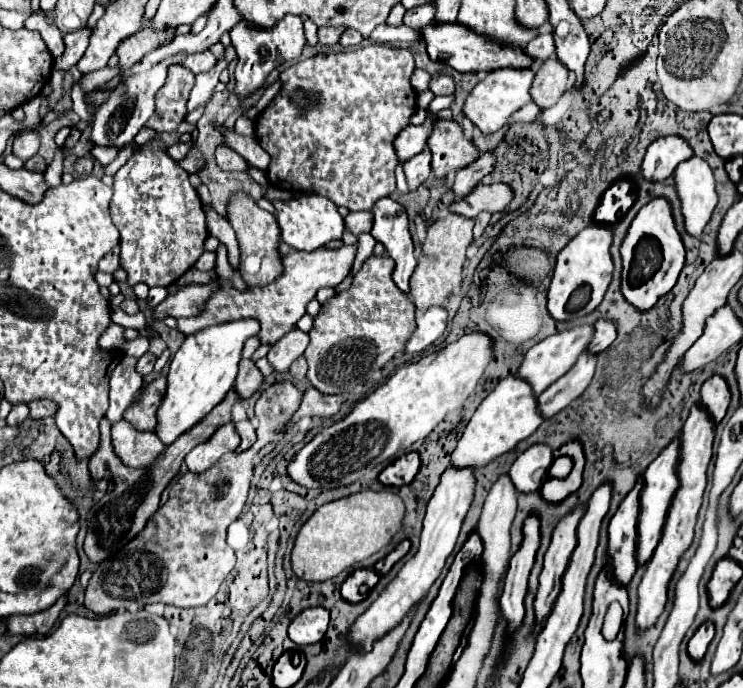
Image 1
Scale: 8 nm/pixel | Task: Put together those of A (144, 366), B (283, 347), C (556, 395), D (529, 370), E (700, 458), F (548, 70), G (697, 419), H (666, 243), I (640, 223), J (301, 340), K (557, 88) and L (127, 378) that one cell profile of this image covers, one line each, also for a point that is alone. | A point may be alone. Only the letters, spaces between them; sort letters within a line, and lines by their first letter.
A
B J
C
D
E G
F K
H I
L

